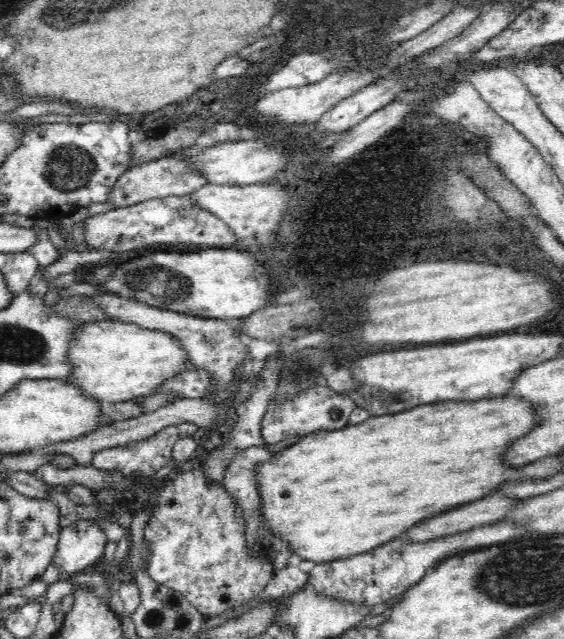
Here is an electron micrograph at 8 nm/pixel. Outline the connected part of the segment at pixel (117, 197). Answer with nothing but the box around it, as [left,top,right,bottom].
[107,154,208,208]

